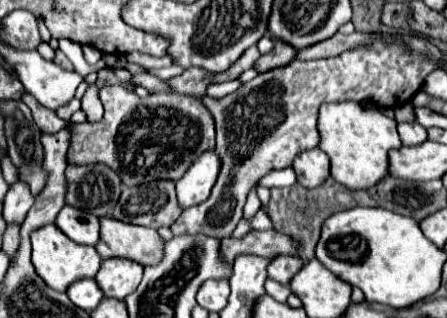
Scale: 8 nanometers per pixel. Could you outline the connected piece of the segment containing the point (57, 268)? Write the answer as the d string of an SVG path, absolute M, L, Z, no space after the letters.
M44 225L32 233L32 263L36 267L36 273L44 279L48 287L66 293L74 281L94 279L100 269L102 257L94 247L78 245L68 239L56 225Z

